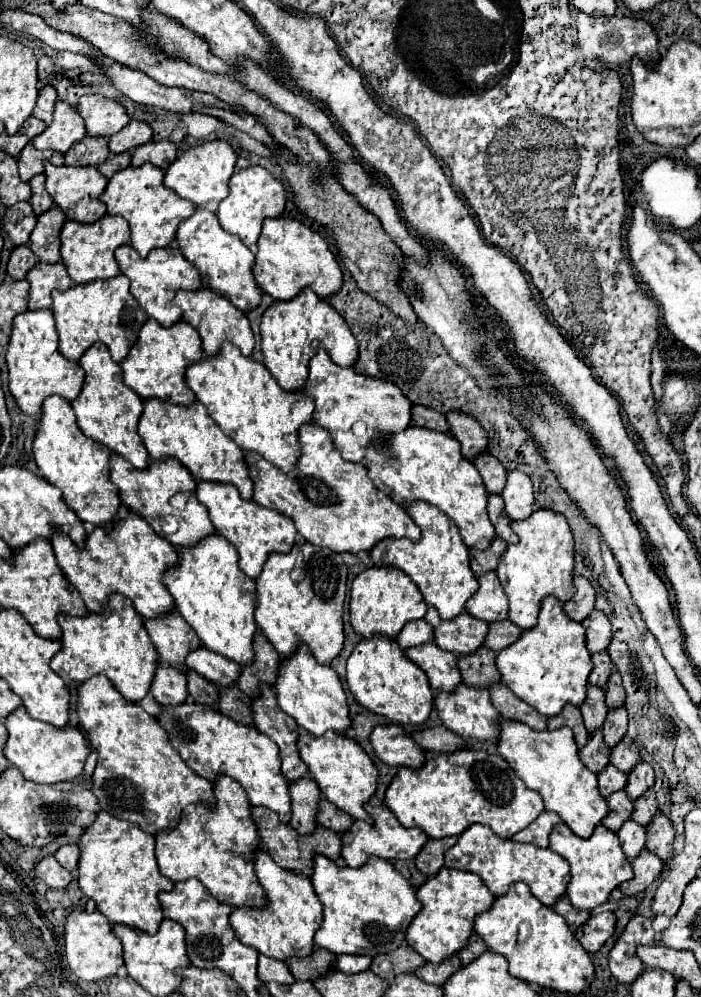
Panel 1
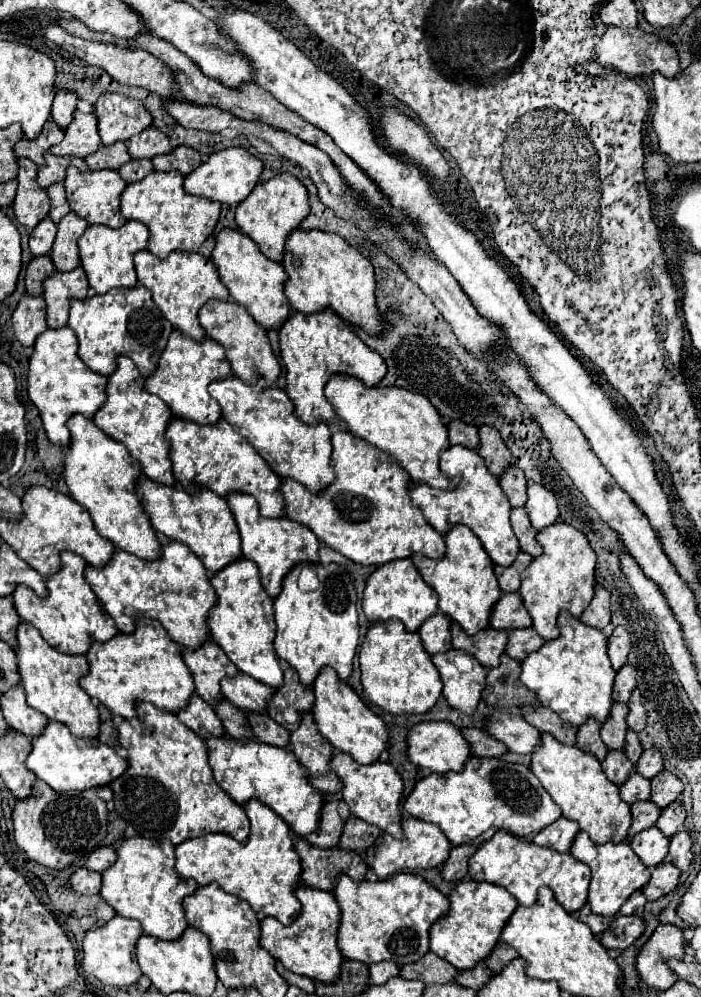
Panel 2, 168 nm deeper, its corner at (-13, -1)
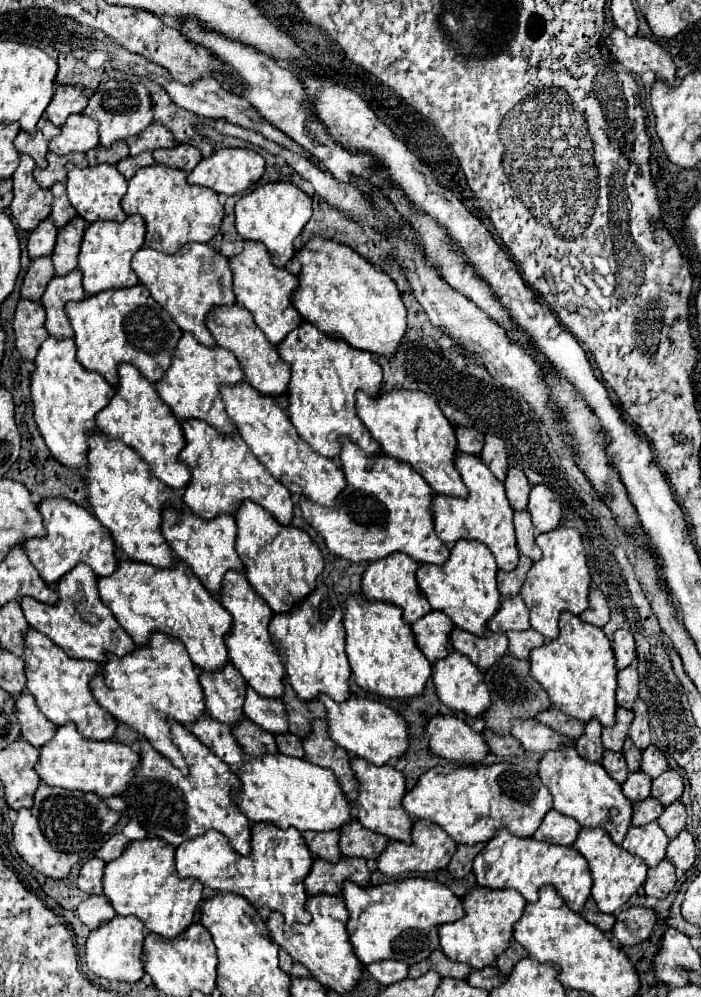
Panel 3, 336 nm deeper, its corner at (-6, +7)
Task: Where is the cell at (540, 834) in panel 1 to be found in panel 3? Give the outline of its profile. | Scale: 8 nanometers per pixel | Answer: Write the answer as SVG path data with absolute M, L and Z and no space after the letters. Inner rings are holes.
M556 809L548 811L536 833L532 835L536 841L548 841L554 845L572 845L576 841L576 835L580 831L580 825Z

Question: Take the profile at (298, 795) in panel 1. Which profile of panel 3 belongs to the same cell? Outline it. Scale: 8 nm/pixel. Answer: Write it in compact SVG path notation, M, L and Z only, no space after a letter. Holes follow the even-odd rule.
M304 831L302 837L312 855L326 861L338 861L338 857L342 857L338 849L338 831Z

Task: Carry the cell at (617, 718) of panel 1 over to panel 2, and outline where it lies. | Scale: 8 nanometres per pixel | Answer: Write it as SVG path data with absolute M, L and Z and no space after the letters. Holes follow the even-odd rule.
M627 731L627 745L625 745L625 753L627 753L627 757L629 757L629 761L633 763L633 765L637 765L637 761L639 761L639 757L641 757L641 753L643 753L643 749L641 749L641 743L639 743L639 737L637 737L637 733L635 731Z

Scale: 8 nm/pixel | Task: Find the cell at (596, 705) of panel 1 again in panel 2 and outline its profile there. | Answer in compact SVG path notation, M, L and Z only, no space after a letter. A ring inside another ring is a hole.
M615 703L611 709L609 719L601 725L601 739L609 749L623 749L625 747L625 733L627 733L627 705Z

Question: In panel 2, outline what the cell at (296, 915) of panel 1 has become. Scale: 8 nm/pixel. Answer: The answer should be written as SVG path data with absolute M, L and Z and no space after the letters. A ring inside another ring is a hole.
M299 887L297 899L303 905L301 915L291 925L281 925L273 917L265 917L261 921L261 945L277 959L281 961L289 971L297 975L305 975L315 981L335 981L337 973L341 973L341 961L343 955L337 947L337 929L341 923L341 909L329 891Z

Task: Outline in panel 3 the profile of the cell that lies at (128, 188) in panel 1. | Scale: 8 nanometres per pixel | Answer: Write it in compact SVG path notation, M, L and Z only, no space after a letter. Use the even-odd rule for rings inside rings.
M150 165L136 171L128 181L128 193L122 197L122 209L128 215L140 215L146 221L146 241L144 245L160 253L176 253L180 245L198 241L210 241L222 223L222 203L220 197L196 185L188 185L186 175L180 169Z

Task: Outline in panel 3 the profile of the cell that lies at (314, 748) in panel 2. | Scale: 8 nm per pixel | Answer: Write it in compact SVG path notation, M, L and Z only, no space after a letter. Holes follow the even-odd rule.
M322 719L312 721L312 731L308 737L302 739L302 747L310 763L334 771L336 781L344 793L358 791L358 783L354 781L354 773L350 769L350 757L346 749L342 749L330 739L326 731L326 723Z

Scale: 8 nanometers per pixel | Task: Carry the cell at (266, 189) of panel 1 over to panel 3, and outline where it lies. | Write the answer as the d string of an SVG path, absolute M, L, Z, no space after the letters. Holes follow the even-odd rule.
M290 181L264 183L252 193L244 195L240 201L236 201L234 213L238 235L242 239L254 239L264 243L274 265L284 267L294 253L294 239L300 235L302 227L312 217L312 199Z

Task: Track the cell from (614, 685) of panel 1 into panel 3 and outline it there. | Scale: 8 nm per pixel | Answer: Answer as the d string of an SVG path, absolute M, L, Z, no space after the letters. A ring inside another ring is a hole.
M636 699L632 707L634 719L630 725L630 739L638 749L646 749L650 745L650 725L648 725L648 707L642 699Z

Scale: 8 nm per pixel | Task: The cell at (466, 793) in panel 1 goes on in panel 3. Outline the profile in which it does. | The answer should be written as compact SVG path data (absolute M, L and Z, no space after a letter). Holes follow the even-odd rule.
M436 765L428 769L412 791L402 799L402 807L412 819L426 819L440 825L456 843L486 843L498 829L508 829L518 837L532 837L544 815L552 809L552 795L540 777L522 765Z

